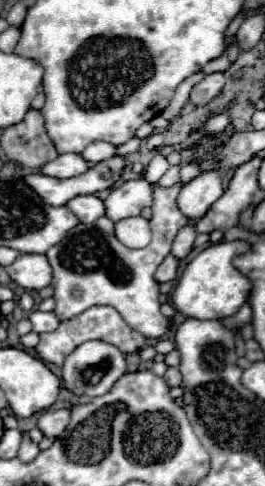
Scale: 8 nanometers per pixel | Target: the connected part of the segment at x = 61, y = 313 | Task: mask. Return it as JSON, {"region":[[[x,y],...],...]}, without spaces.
{"region":[[[174,184],[170,188],[154,188],[154,202],[152,202],[152,240],[146,248],[132,250],[118,242],[114,236],[114,222],[106,216],[98,218],[94,224],[78,224],[72,228],[64,240],[54,244],[46,258],[52,266],[52,288],[54,288],[54,314],[60,320],[70,320],[80,312],[92,306],[112,306],[120,312],[128,326],[144,334],[146,338],[160,338],[166,330],[170,320],[162,316],[160,302],[158,302],[158,282],[154,282],[154,272],[162,264],[162,260],[170,254],[172,240],[178,230],[186,224],[194,224],[182,216],[176,206],[176,196],[182,184]]]}

